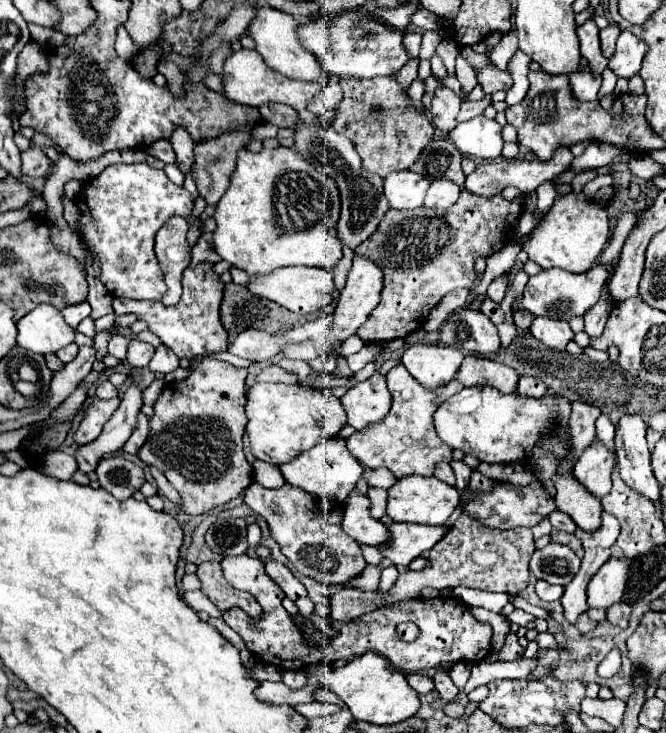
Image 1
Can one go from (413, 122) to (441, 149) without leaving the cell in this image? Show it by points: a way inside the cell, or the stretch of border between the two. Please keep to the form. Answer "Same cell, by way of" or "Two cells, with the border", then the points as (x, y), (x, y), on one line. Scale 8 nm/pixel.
Two cells, with the border (410, 169), (414, 165), (414, 162), (418, 159), (419, 153), (422, 152), (422, 150), (437, 136)

